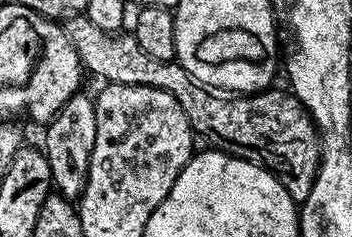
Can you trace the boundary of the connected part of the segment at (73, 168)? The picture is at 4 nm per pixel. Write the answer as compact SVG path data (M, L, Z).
M76 93L66 101L49 120L45 131L43 150L51 165L51 177L56 194L70 201L80 200L87 185L87 173L91 165L91 149L95 149L95 102L84 93Z

